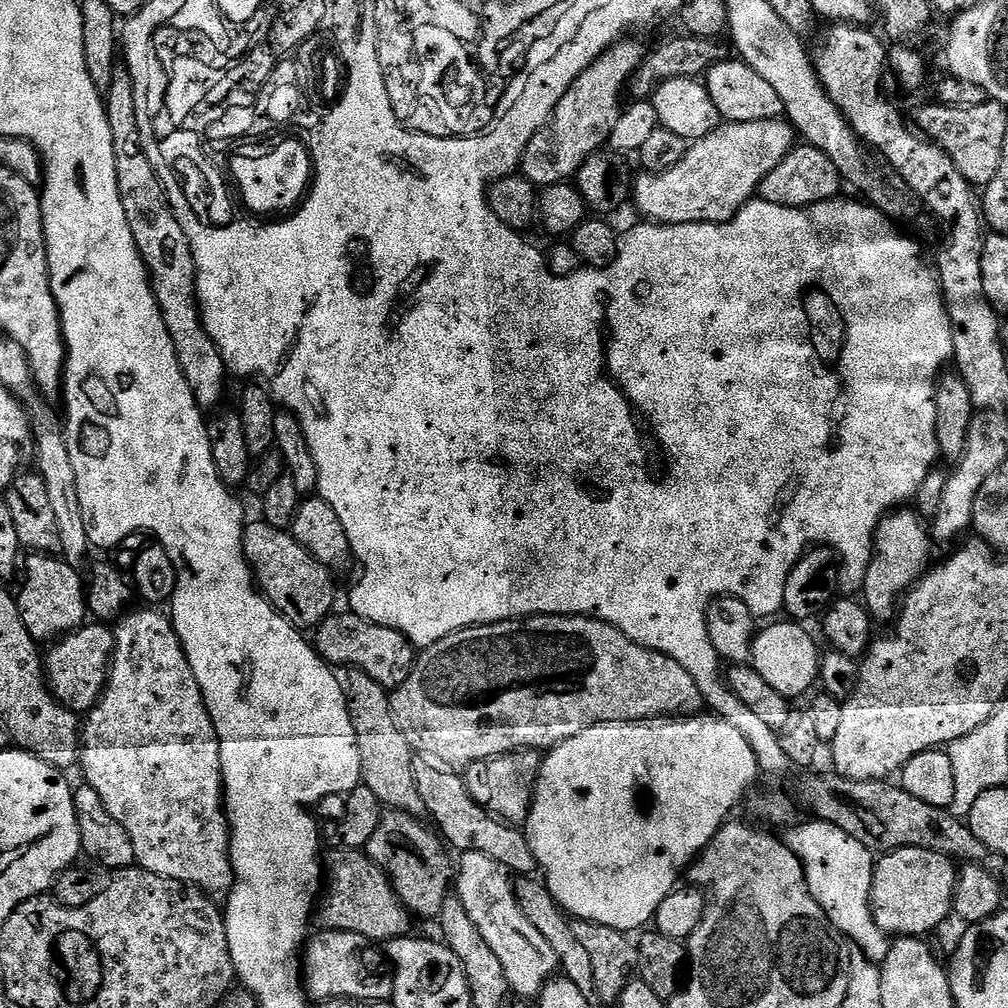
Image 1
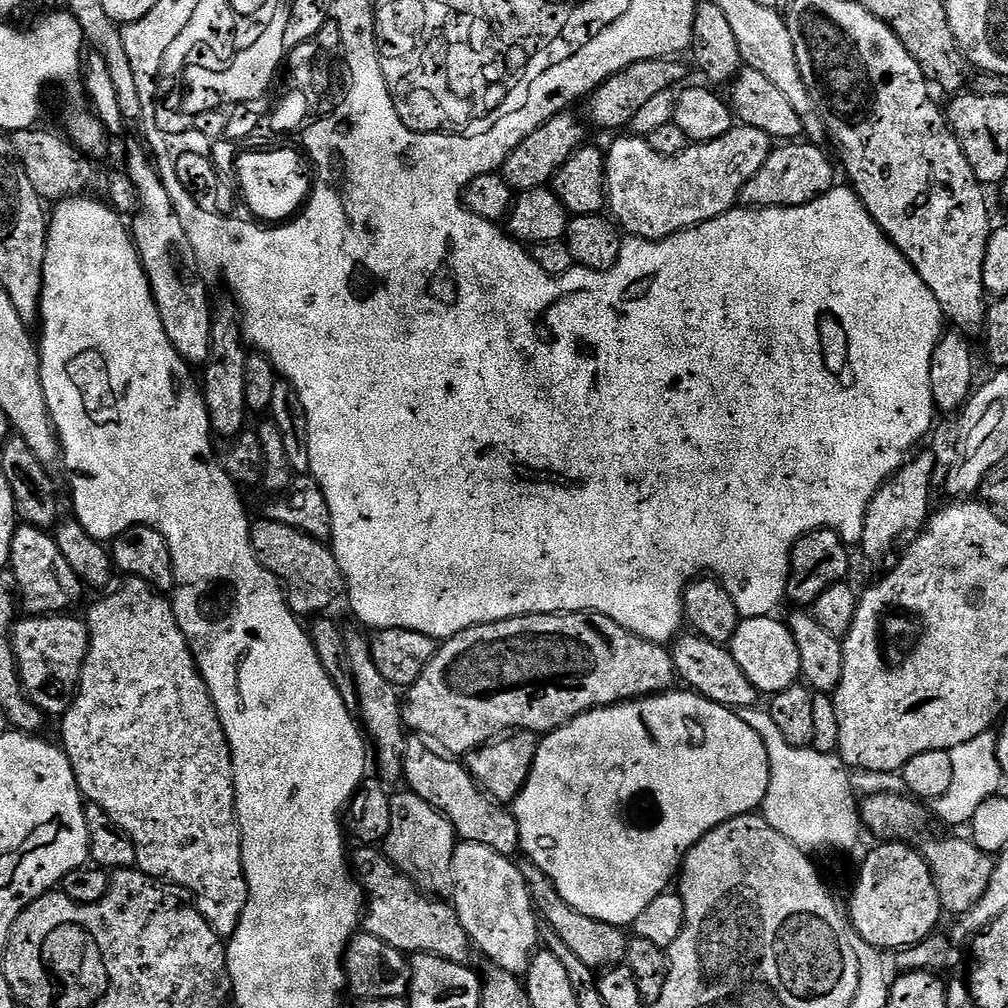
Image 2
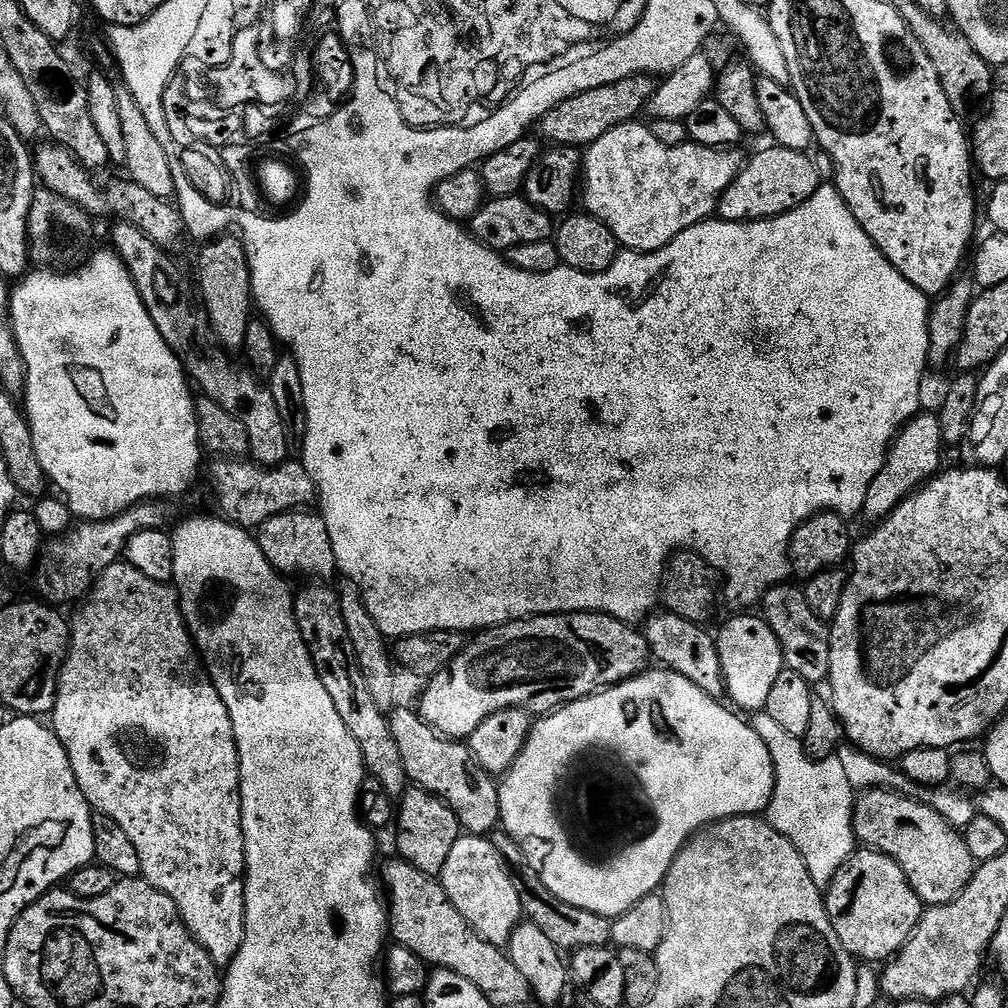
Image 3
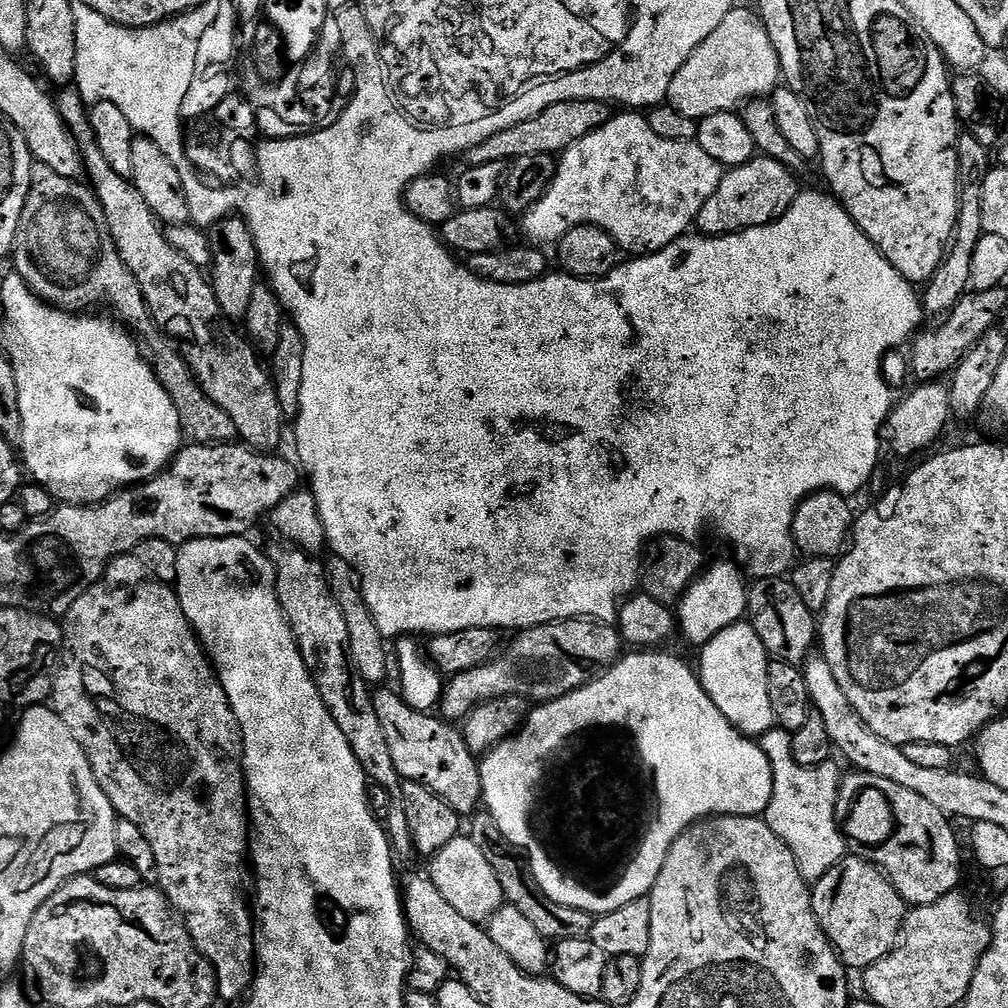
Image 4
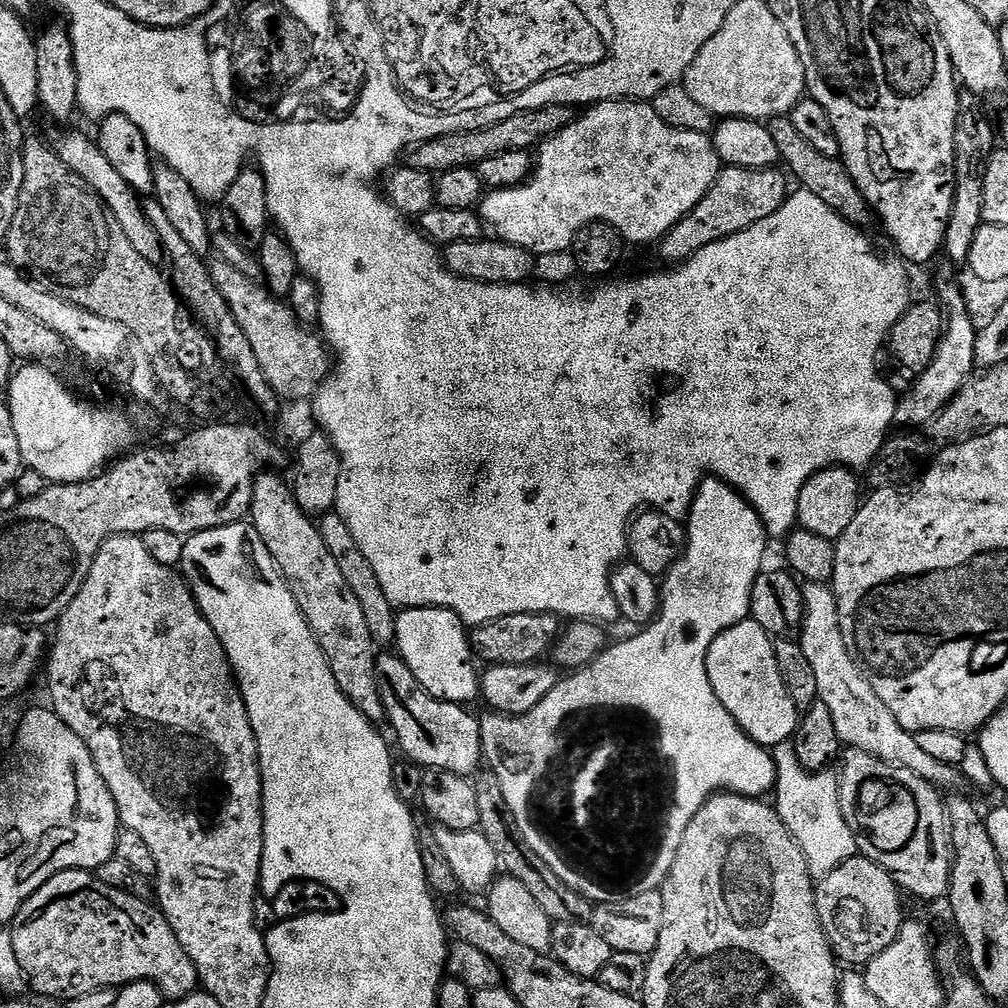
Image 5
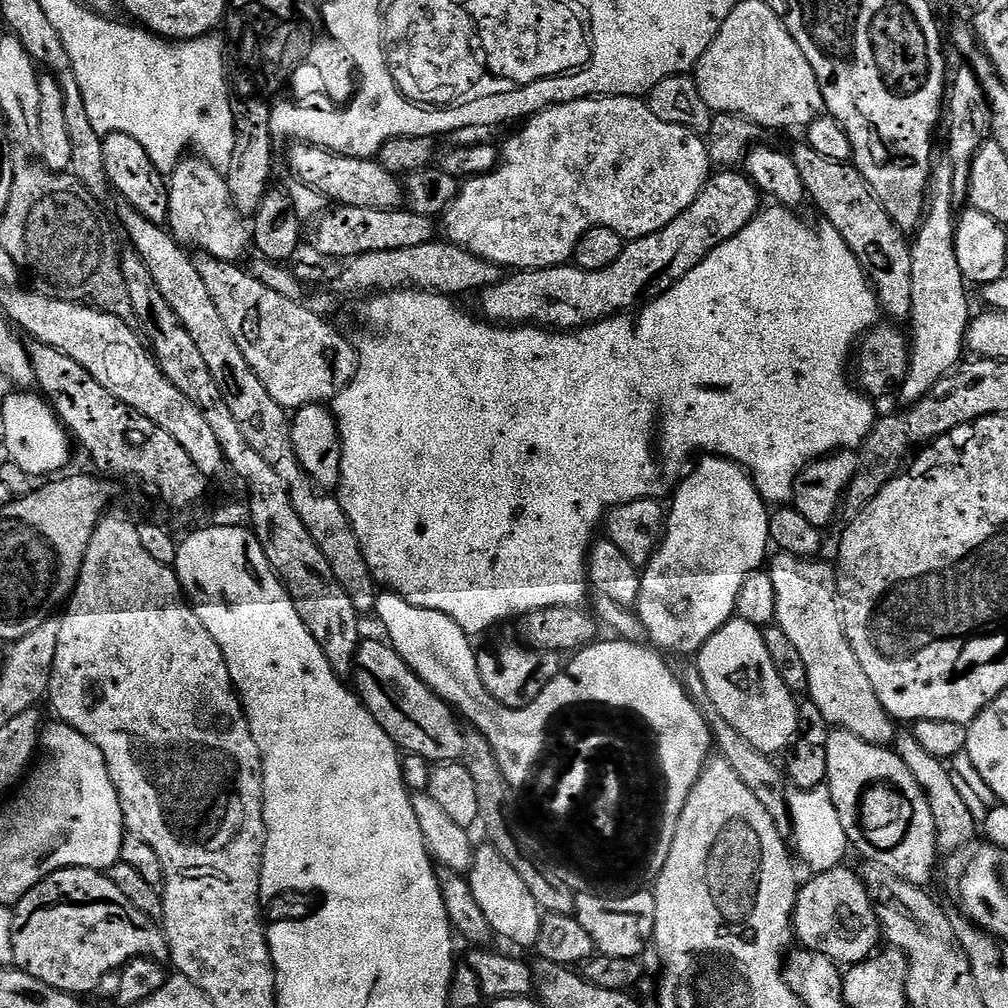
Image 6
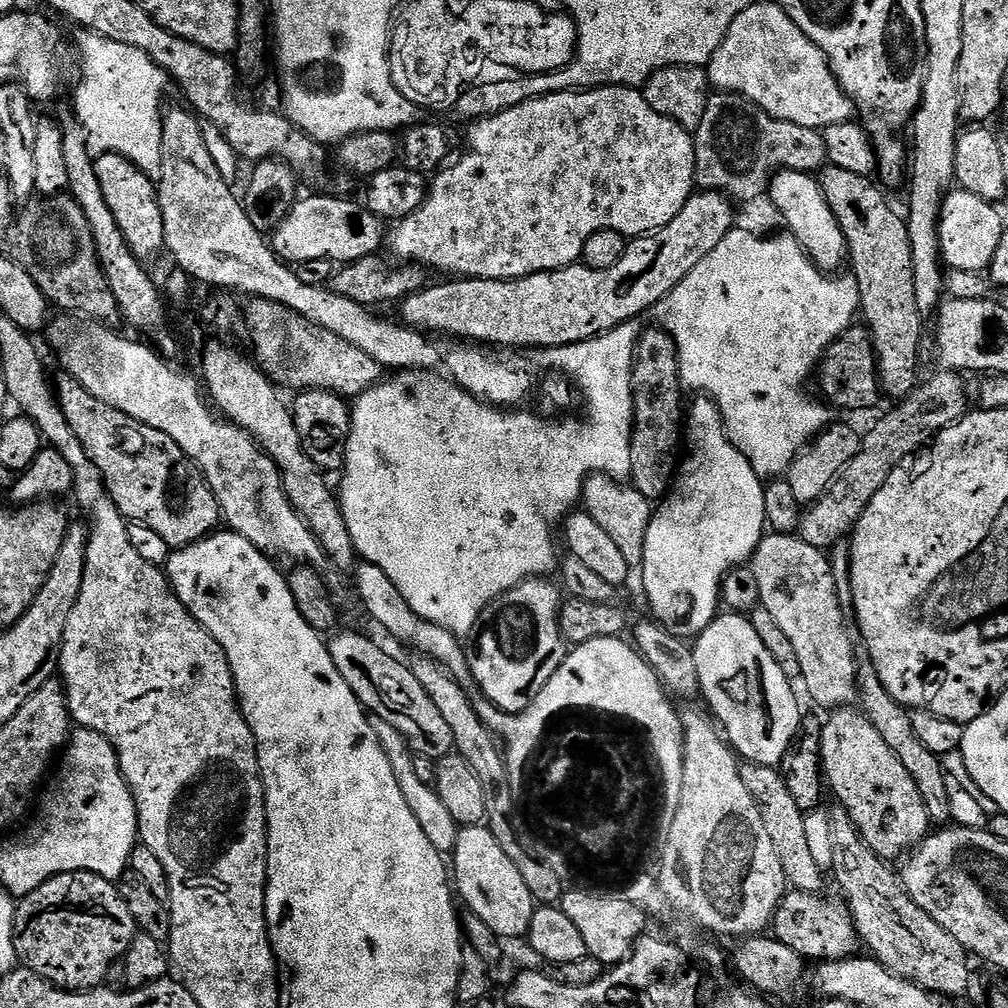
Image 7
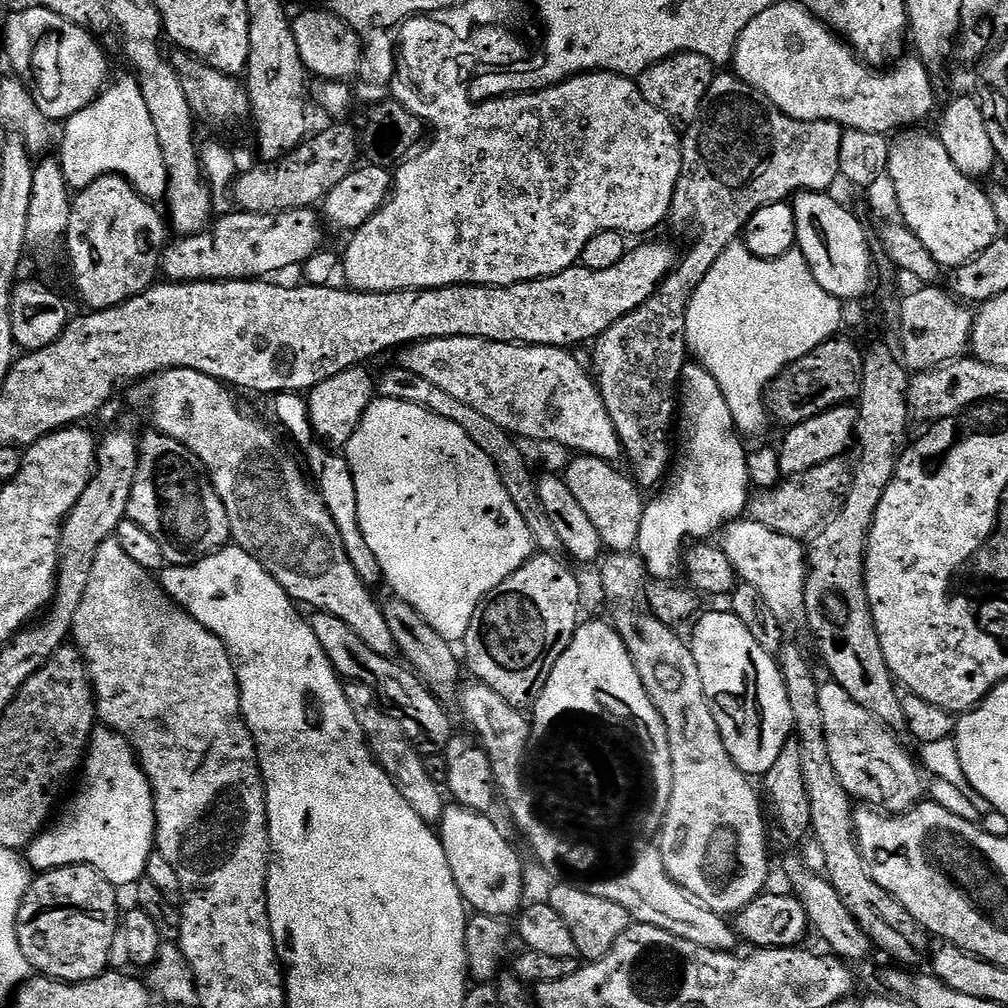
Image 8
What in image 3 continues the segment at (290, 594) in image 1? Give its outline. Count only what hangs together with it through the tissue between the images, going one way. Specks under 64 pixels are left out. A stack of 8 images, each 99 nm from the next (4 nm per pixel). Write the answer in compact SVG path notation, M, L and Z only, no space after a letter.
M297 510L295 512L283 512L274 518L270 518L261 524L255 533L258 546L262 554L270 562L270 566L277 573L285 577L313 576L316 582L328 582L332 575L337 575L336 559L334 558L334 546L330 542L330 530L326 530L326 522L323 516L312 510Z

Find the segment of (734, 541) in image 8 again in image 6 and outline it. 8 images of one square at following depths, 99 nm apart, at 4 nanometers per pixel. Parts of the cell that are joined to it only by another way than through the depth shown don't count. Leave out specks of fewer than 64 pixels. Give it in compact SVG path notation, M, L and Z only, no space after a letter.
M777 551L771 557L772 568L767 569L774 584L776 603L775 627L790 638L806 666L807 695L810 703L822 710L822 718L833 728L845 728L870 744L888 746L893 743L894 721L878 702L866 670L854 658L854 650L844 633L840 617L840 601L836 595L836 569L831 563L816 564L815 559Z

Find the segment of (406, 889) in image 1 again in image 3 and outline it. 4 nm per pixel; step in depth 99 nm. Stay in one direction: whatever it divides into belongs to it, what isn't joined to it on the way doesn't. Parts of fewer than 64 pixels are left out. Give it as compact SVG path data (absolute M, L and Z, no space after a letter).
M410 786L399 797L398 811L394 816L394 829L396 828L396 848L399 859L410 866L422 870L422 874L439 877L446 866L446 858L450 858L450 850L454 850L454 842L462 835L462 829L454 810L430 794L424 788Z

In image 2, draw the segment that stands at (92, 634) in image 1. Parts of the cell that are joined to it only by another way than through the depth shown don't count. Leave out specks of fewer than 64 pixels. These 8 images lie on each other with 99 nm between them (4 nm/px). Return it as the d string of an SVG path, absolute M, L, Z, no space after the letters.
M57 614L55 616L25 615L17 619L12 629L12 656L16 659L16 669L20 672L20 685L28 700L49 717L63 717L68 707L72 705L72 697L76 694L76 686L80 683L82 666L86 662L86 654L90 646L88 626L83 619L75 620L72 614Z

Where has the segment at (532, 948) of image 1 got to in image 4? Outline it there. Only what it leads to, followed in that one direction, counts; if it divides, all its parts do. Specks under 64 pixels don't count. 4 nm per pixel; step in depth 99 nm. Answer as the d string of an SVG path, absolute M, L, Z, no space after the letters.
M461 834L451 840L431 861L433 864L432 868L430 867L430 875L438 890L442 890L442 894L450 902L450 906L454 906L464 918L483 925L505 907L506 899L500 875L492 864L492 857L475 839L473 840L467 834Z

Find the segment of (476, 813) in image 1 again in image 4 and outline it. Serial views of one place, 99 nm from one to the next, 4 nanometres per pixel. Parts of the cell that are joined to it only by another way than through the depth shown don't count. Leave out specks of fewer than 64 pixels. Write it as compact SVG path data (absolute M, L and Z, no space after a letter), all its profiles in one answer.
M400 698L378 707L378 718L390 729L392 757L401 777L408 782L425 784L456 812L475 813L475 808L481 807L484 795L480 760L464 740L463 731L455 723L437 716L432 712L414 710Z

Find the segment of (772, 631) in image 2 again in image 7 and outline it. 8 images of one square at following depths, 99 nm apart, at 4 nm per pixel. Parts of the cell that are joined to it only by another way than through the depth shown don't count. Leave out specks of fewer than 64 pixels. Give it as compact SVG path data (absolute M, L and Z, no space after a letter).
M717 615L712 625L694 640L694 662L698 662L698 682L703 703L709 704L707 707L711 715L718 721L737 757L743 758L749 764L779 765L798 730L802 715L800 704L796 701L796 692L792 689L793 681L782 674L778 662L770 658L770 650L762 646L762 638L758 638L758 633L747 615L724 615Z

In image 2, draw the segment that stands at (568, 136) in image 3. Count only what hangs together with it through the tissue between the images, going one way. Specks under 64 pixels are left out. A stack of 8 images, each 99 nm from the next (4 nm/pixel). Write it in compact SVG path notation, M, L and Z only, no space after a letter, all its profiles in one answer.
M665 58L663 60L639 60L626 70L606 78L587 97L588 116L600 128L624 128L627 129L632 123L634 114L650 102L650 98L656 98L658 94L675 89L675 84L683 85L688 76L688 68L680 58Z

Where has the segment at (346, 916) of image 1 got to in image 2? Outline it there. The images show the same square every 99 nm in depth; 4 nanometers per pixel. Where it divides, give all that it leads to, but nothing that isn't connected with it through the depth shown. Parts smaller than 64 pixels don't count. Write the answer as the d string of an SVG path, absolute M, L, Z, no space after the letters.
M360 846L350 856L350 864L366 897L363 931L382 938L394 950L405 954L434 954L455 964L471 965L474 945L458 918L455 907L440 898L429 898L404 872L398 871L376 846Z

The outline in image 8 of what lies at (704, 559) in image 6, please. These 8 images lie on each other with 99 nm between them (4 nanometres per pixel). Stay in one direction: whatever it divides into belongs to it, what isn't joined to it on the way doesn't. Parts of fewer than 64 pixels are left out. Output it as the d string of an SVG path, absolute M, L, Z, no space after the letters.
M688 362L684 367L678 393L678 447L674 452L674 463L670 469L670 479L657 491L653 500L644 505L642 530L638 530L636 548L649 577L657 581L671 581L681 575L682 561L686 556L689 542L704 542L716 531L727 529L733 522L741 519L750 508L750 485L752 475L748 472L749 449L736 430L734 414L726 406L722 386L714 382L714 377L701 364Z

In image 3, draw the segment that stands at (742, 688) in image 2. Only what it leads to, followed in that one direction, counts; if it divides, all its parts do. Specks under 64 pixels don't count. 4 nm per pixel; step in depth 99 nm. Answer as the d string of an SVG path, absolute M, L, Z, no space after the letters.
M667 610L649 615L642 631L648 639L649 653L654 657L655 663L656 660L660 663L657 665L663 666L667 671L682 674L682 678L690 678L690 682L694 682L694 686L698 686L698 690L702 690L708 696L720 698L725 695L724 671L718 658L713 633L704 632L708 630L701 625L686 618L678 618L678 614Z

